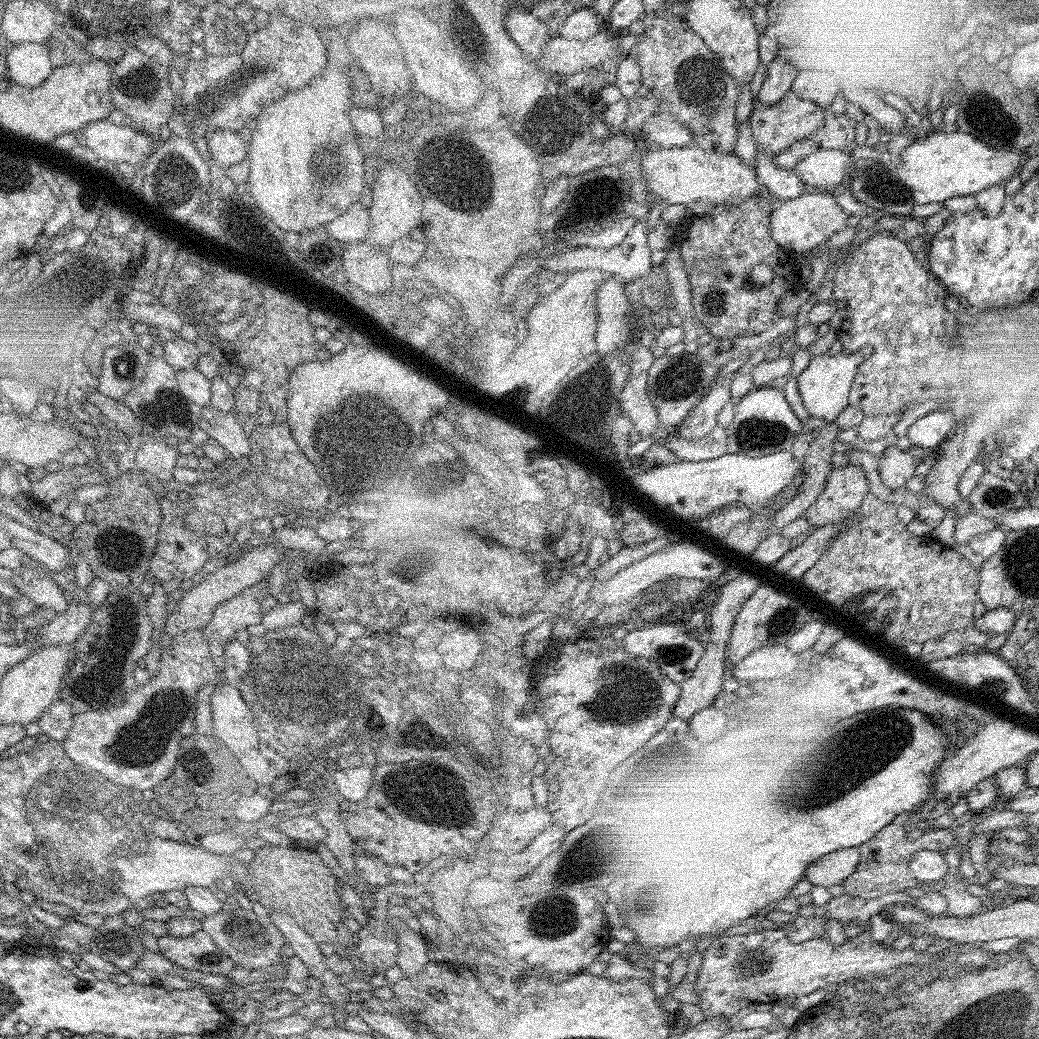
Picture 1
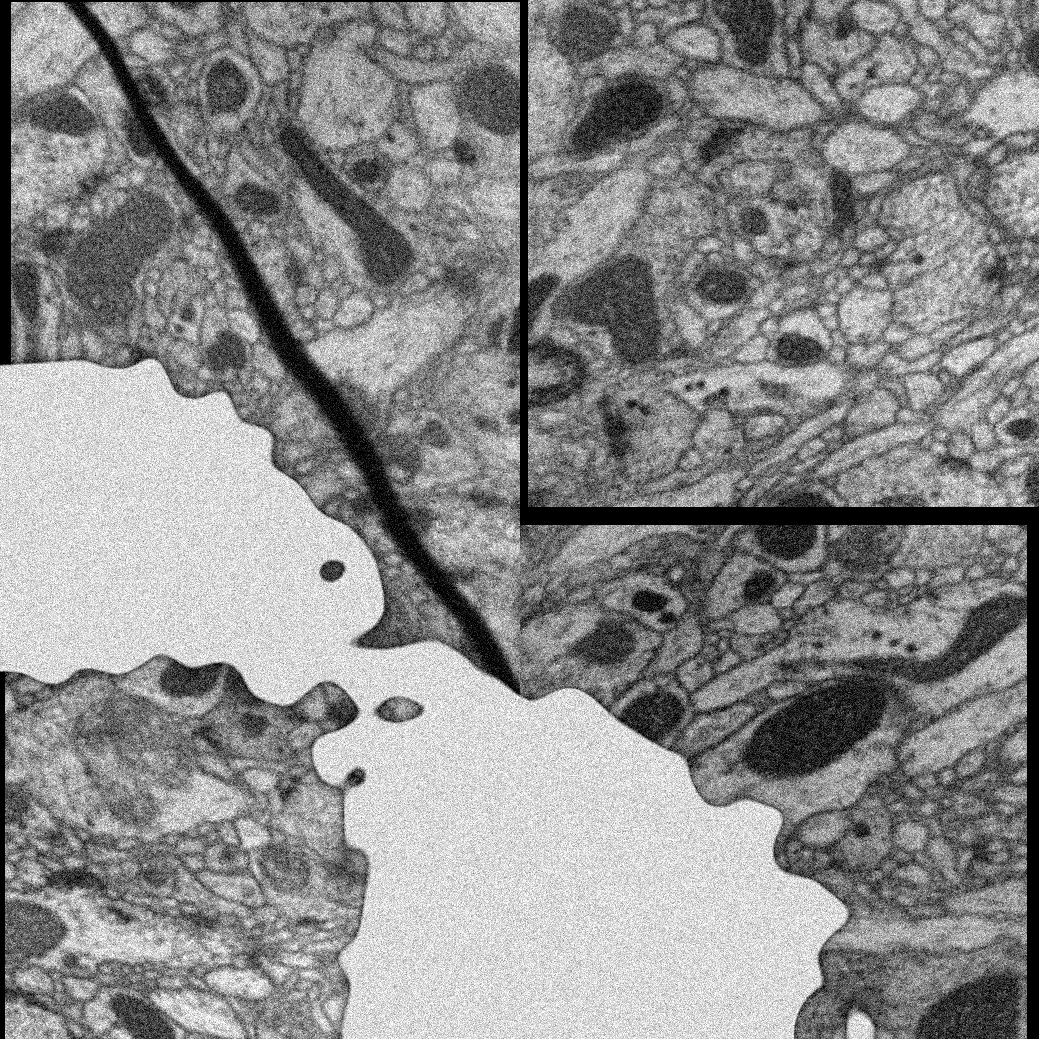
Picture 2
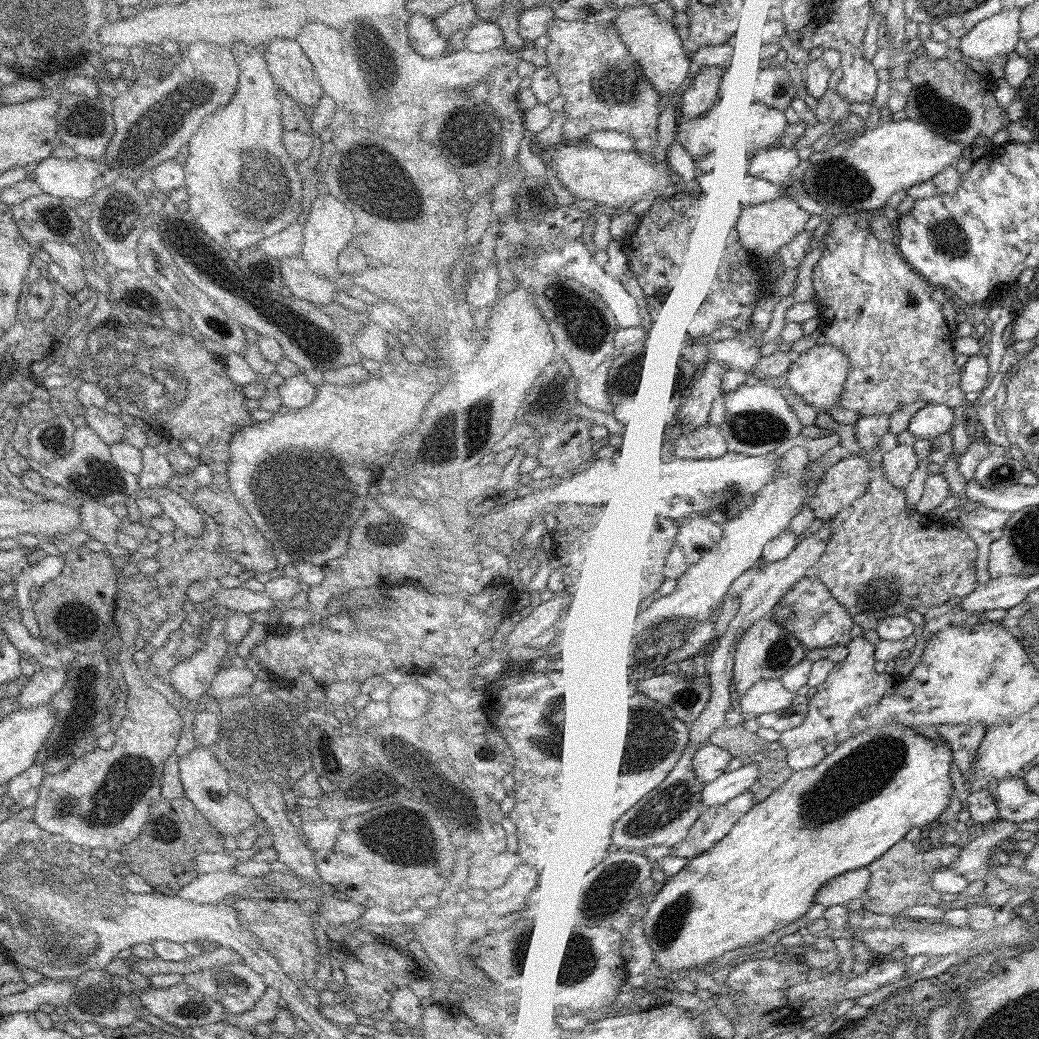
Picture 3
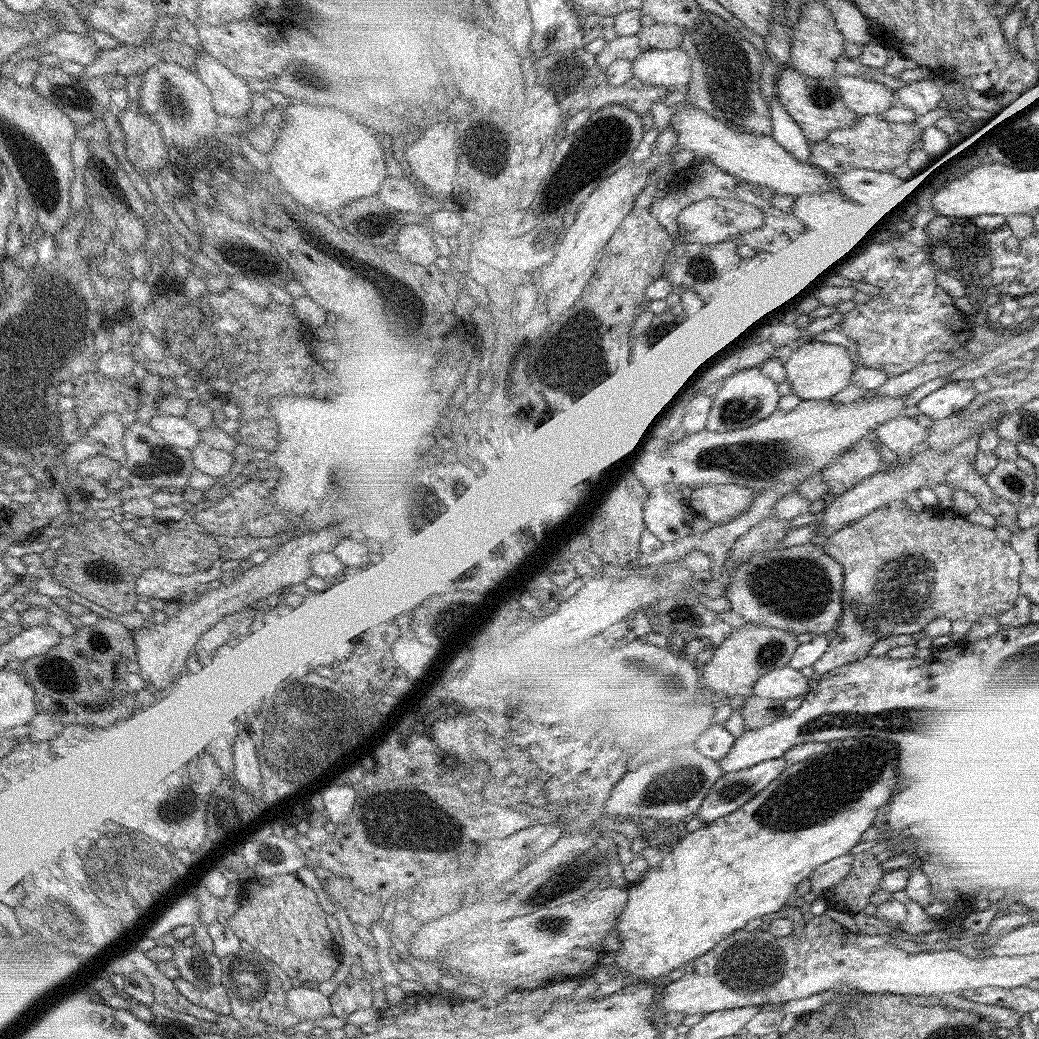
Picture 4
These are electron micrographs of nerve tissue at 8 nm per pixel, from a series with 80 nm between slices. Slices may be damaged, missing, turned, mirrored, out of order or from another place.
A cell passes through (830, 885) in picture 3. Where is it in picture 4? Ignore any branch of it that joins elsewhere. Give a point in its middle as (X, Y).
(834, 872)

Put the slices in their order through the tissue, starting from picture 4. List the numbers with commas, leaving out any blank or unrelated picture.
4, 2, 1, 3

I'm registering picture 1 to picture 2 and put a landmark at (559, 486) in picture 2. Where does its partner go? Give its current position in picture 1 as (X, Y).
(564, 546)

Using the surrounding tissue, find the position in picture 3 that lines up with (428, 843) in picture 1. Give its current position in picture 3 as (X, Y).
(408, 886)

